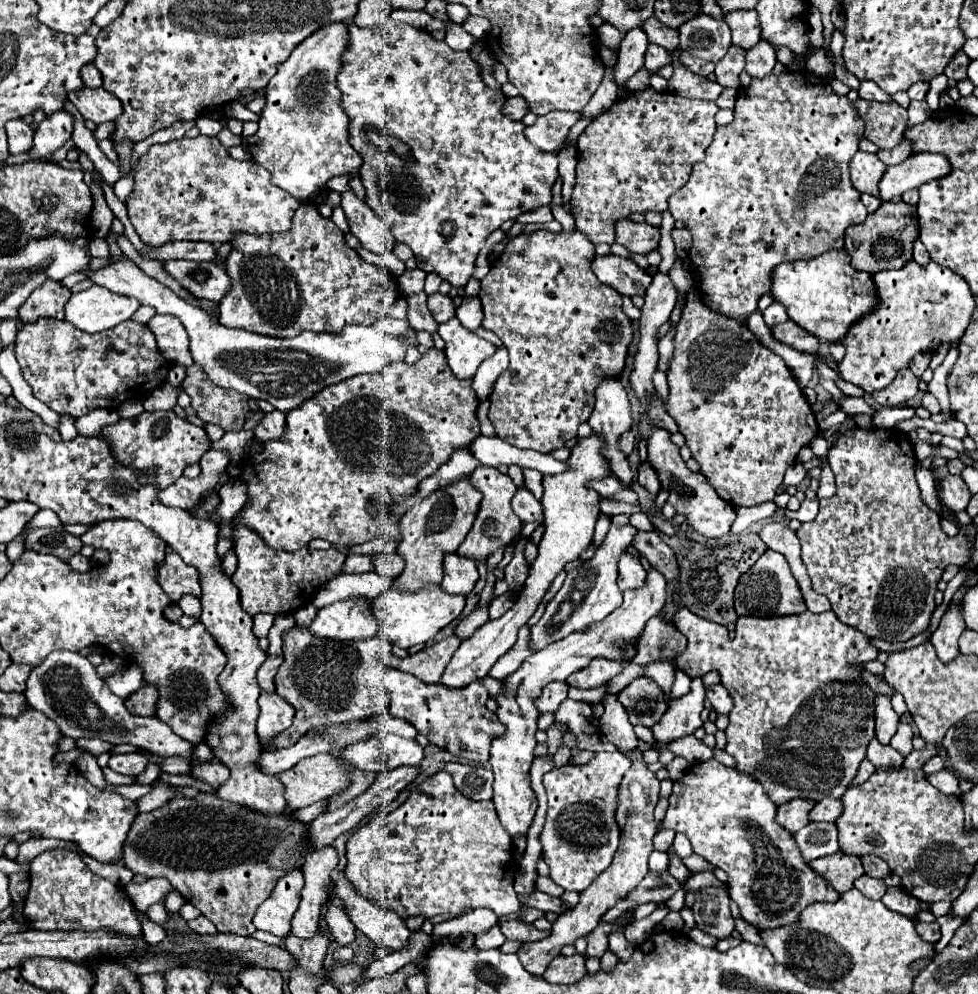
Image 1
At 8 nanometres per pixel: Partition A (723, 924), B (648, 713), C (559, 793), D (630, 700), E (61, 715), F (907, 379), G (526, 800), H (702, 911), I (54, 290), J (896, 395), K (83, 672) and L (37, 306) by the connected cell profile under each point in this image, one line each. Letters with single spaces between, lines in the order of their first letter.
A H
B D
C
E K
F J
G
I L

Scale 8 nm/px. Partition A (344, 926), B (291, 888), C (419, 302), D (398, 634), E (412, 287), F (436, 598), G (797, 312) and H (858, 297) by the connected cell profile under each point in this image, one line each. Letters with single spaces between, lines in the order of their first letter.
A
B
C
D F
E
G H

